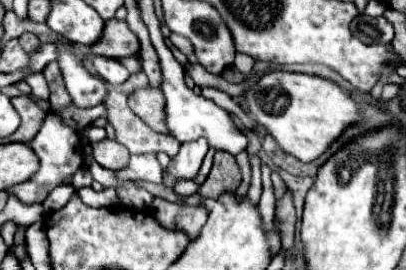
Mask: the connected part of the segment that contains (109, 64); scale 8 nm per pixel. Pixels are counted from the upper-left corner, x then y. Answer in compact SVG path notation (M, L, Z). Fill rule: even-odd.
M93 56L93 66L99 72L99 76L109 84L123 84L129 78L127 70L123 70L123 66L119 66L115 58L111 60L103 56Z

